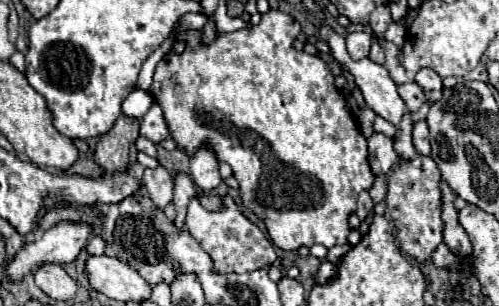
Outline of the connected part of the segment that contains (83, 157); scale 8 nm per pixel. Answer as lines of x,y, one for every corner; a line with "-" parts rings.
75,139
73,141
75,143
75,147
79,149
79,159
77,159
77,163
67,171
69,175
83,175
83,177
103,177
105,175
105,171
95,163
95,159
93,159
93,149
89,149
89,145
85,143
85,141
81,141
81,139

